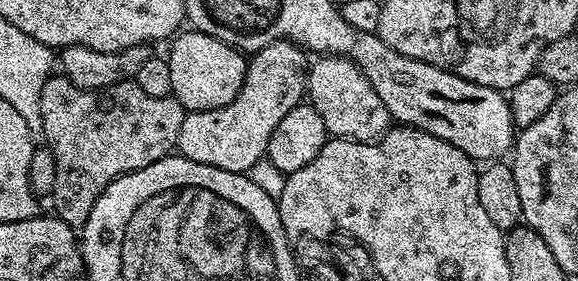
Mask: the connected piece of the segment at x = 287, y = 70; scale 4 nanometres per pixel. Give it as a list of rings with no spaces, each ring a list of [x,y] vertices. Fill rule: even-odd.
[[[278,40],[254,53],[247,60],[247,73],[233,102],[213,110],[184,115],[177,145],[178,155],[205,166],[250,173],[251,167],[266,157],[269,138],[273,138],[277,122],[281,122],[283,115],[304,99],[309,71],[309,60],[306,58],[304,49],[290,40]]]

